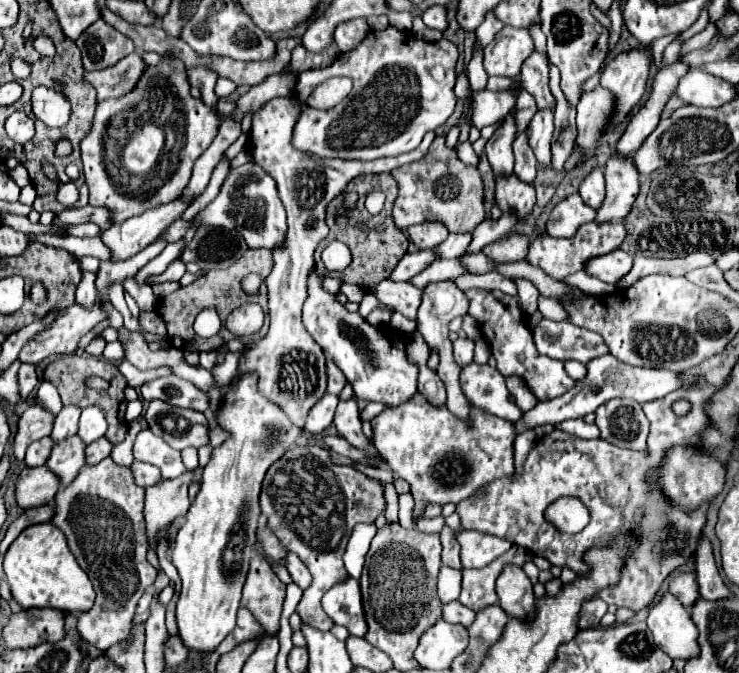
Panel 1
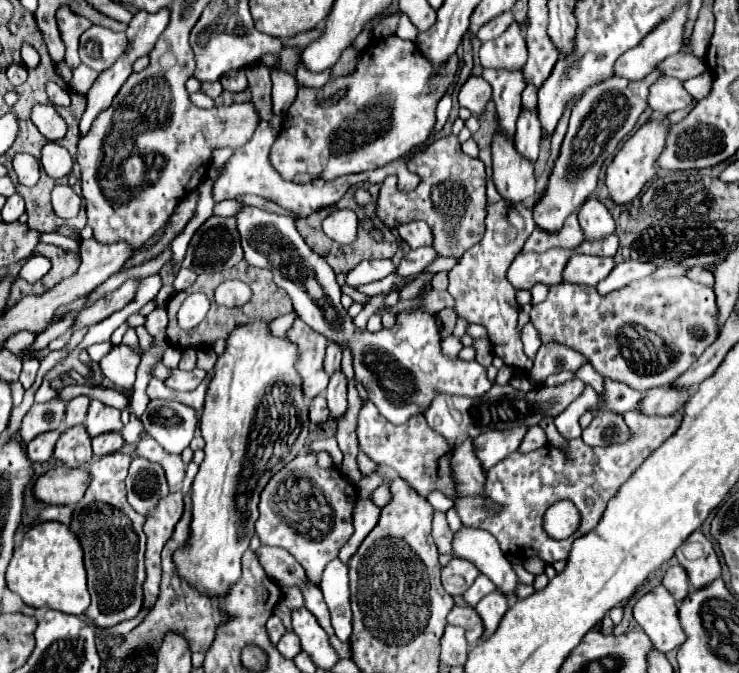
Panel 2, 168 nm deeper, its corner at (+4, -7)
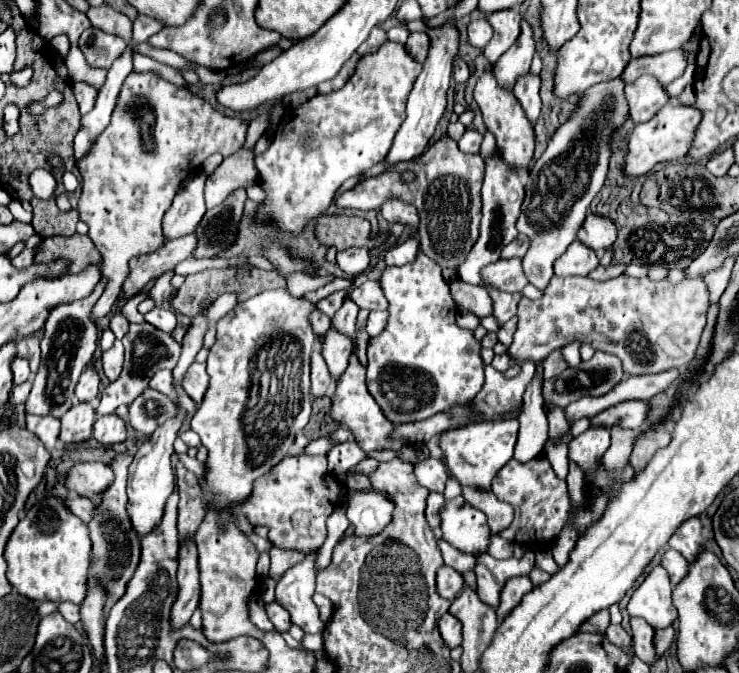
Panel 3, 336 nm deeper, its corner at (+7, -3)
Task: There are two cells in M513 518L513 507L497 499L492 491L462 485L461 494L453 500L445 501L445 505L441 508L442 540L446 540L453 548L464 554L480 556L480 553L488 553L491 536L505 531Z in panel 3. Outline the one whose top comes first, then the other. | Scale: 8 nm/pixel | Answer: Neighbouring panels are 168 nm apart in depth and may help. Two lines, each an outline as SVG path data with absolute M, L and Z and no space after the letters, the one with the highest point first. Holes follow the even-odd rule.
M462 485L461 496L468 504L481 510L487 517L488 526L492 535L505 531L514 518L514 509L509 503L497 499L492 491L482 491L480 488Z
M457 495L453 500L445 501L441 508L441 530L442 540L464 554L476 557L488 553L492 534L487 517L468 504L464 496Z

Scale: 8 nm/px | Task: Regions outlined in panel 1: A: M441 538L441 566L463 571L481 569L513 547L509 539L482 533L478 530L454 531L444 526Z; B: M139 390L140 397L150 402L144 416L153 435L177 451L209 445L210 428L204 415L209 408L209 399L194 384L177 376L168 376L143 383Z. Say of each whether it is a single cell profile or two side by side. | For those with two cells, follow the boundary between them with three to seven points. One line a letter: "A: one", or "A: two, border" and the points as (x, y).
A: two, border (456, 532), (455, 539), (460, 547), (459, 561), (463, 568)
B: two, border (150, 402), (156, 399), (163, 400), (173, 406), (205, 412)

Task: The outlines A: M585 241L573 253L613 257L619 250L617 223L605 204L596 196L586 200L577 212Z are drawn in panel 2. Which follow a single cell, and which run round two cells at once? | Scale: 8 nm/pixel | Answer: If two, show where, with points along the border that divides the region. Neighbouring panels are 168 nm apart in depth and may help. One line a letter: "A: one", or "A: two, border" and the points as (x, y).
A: two, border (615, 235), (610, 234), (596, 242), (585, 241)

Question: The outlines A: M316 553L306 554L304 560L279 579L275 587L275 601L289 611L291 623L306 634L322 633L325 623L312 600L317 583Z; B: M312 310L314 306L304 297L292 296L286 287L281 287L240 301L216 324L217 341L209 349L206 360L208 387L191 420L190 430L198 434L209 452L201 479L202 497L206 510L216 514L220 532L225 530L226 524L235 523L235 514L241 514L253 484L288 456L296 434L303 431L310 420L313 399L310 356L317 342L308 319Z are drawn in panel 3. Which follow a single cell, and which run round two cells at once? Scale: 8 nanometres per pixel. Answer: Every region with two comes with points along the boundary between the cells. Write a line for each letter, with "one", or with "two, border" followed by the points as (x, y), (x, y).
A: one
B: one

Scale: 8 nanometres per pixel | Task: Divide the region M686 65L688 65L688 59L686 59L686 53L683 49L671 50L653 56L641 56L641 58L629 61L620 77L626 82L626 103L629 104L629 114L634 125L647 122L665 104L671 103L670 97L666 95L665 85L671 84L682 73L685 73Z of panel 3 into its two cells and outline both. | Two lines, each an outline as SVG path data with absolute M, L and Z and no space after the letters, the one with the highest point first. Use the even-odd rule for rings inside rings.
M671 50L653 56L631 59L620 77L626 84L630 84L642 75L652 75L658 83L666 85L685 73L686 65L688 65L688 59L685 51Z
M642 75L625 85L626 103L634 125L647 122L671 99L666 95L665 85L658 83L652 75Z

